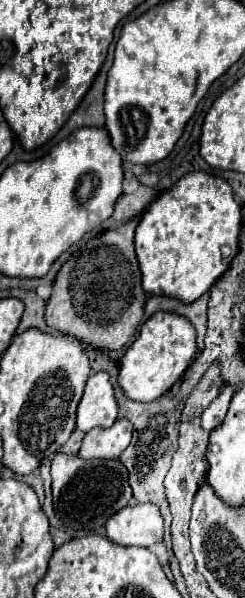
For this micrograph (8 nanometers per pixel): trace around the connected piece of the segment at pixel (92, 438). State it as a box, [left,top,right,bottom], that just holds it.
[79,418,133,460]

